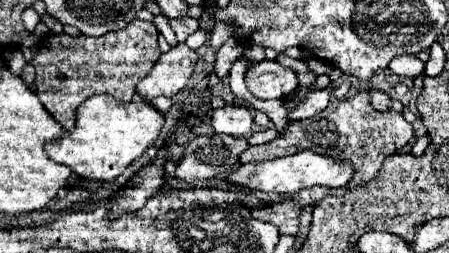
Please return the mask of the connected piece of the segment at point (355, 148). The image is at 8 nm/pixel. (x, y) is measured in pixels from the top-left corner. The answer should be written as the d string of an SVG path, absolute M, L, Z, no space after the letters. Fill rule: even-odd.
M364 90L348 100L330 102L326 110L316 114L314 118L290 122L284 136L278 136L276 140L262 144L262 146L250 146L246 152L240 154L240 164L248 162L264 162L272 158L290 156L302 150L316 152L320 156L332 156L334 160L348 160L354 168L354 178L348 182L348 186L358 186L376 176L382 162L390 154L398 154L406 144L414 140L414 128L404 120L402 114L390 110L390 112L378 112L370 104L370 94Z

